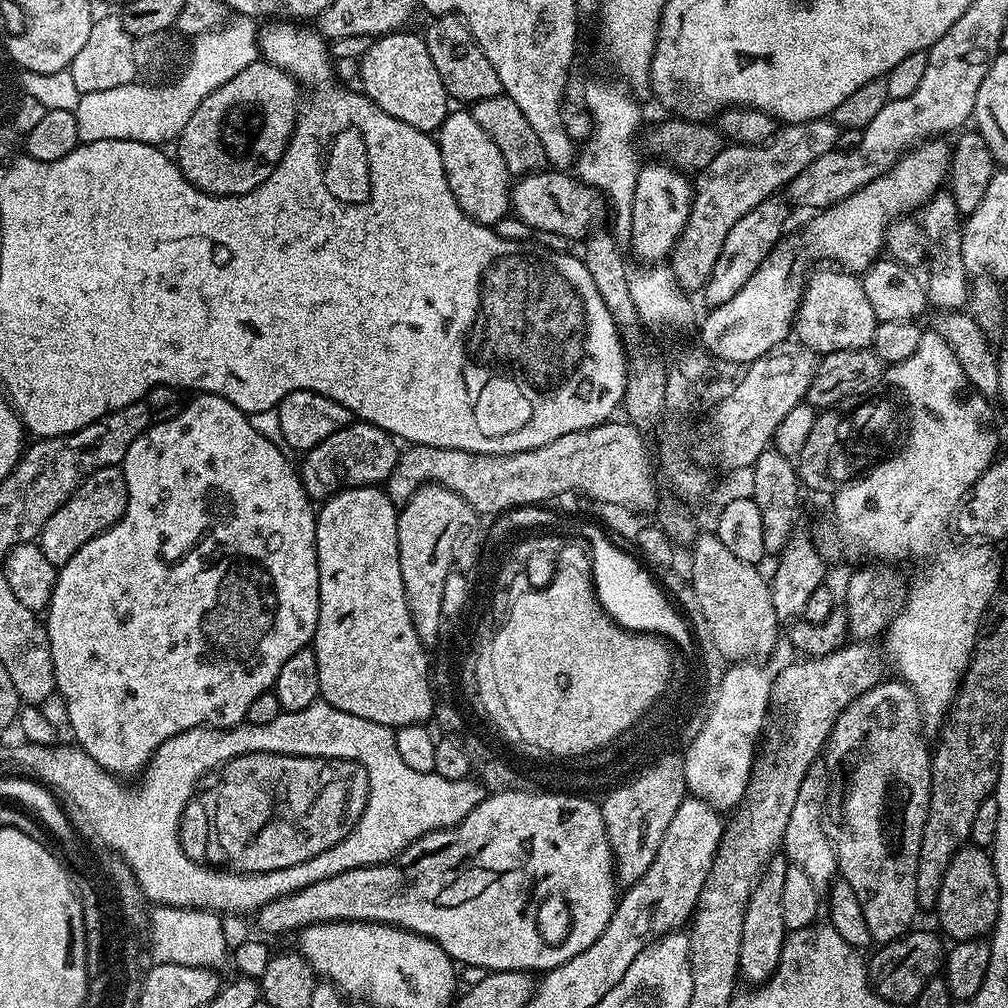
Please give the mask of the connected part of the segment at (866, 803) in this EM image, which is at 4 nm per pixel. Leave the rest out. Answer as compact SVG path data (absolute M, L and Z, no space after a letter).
M899 678L875 684L866 694L854 698L850 706L834 722L828 736L827 755L840 760L843 756L856 756L852 773L848 776L848 789L844 792L844 832L848 840L836 840L836 866L839 875L858 894L862 915L877 945L883 946L913 931L918 913L916 902L916 875L918 874L918 850L922 846L922 834L930 806L932 785L932 758L930 744L926 741L924 721L920 719L920 703L912 689Z

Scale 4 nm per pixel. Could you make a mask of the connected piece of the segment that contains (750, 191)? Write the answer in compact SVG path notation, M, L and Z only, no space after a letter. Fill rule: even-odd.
M830 118L807 120L777 127L776 133L761 144L725 146L718 158L695 177L692 209L678 242L672 247L670 267L679 287L686 292L701 291L718 262L730 226L734 226L742 214L750 214L758 202L777 195L791 180L798 178L814 158L837 151L841 131Z

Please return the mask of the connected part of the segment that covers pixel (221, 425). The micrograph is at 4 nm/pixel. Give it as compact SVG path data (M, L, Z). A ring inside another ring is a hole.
M200 394L192 399L196 400L190 401L177 416L149 426L130 450L126 450L122 467L128 487L128 505L124 517L113 528L86 542L70 562L62 565L56 573L52 600L46 609L56 692L64 699L64 712L76 735L75 743L90 754L100 768L117 778L143 773L158 746L172 736L191 728L225 729L245 723L250 702L275 685L278 670L282 670L290 654L298 654L298 650L313 643L318 626L317 509L303 488L297 465L288 461L289 453L285 449L262 438L262 434L250 426L244 411L226 402L226 398Z

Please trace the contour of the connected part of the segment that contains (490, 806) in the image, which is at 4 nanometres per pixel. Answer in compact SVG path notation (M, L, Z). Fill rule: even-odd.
M525 790L523 792L493 792L485 795L484 800L478 806L474 806L474 810L470 810L470 814L466 814L466 818L462 818L462 822L458 822L453 828L443 828L437 832L431 832L425 836L419 836L418 839L408 844L398 855L392 860L387 860L385 864L372 864L369 868L355 868L354 870L346 870L342 874L334 874L330 878L326 878L322 882L314 882L310 886L306 886L302 890L298 890L294 894L290 894L286 900L288 904L296 904L292 908L292 920L288 920L284 924L284 928L288 932L295 933L301 928L310 926L311 924L325 924L326 922L338 922L339 920L357 920L358 922L374 922L375 924L393 924L395 928L405 928L414 934L422 934L426 938L430 938L434 942L438 942L438 946L442 946L442 950L446 950L446 954L457 965L460 966L482 966L485 973L489 972L531 972L533 974L543 974L549 972L551 968L562 966L566 962L570 962L570 958L574 958L578 954L582 954L584 950L590 946L594 946L594 942L598 942L598 938L606 930L606 926L611 922L612 915L618 903L618 881L616 878L616 863L612 861L612 851L610 850L610 842L606 834L606 826L604 819L600 813L598 804L589 799L585 795L565 795L563 792L552 792L545 790Z

